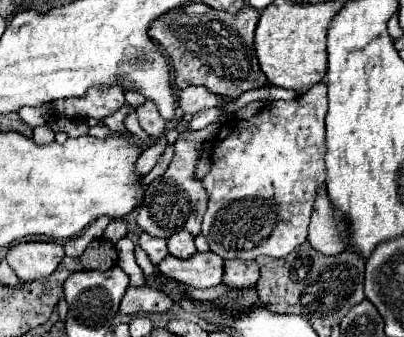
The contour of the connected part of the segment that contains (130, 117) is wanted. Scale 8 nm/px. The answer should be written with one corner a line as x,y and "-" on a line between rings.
130,106
128,114
126,114
126,130
128,130
128,134
132,134
132,136
134,136
136,140
140,140
142,144
150,144
150,142
152,142
152,138
140,128
138,118
136,118
136,108
134,108
134,106

